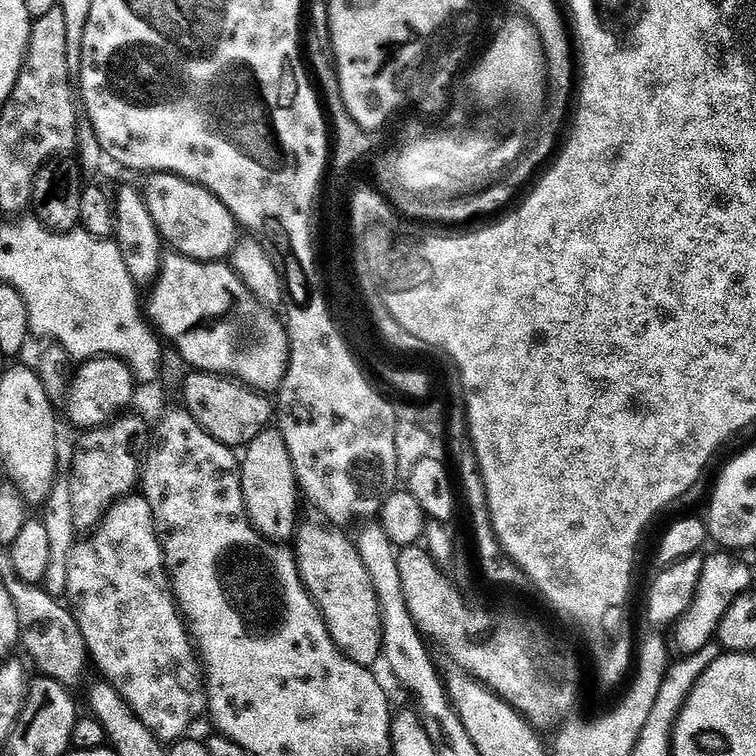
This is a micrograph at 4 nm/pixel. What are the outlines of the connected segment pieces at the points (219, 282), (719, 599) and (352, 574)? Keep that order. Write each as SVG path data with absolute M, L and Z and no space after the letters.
M179 254L163 257L160 273L151 285L152 297L146 300L146 316L155 331L165 341L173 340L180 356L193 369L223 374L243 382L249 389L261 394L272 394L279 389L290 365L291 342L283 323L278 324L256 295L240 280L240 275L224 262L191 260Z
M716 550L713 556L704 556L704 568L701 570L700 581L697 582L696 596L688 612L675 622L676 644L681 653L701 652L713 643L716 628L722 622L726 610L738 597L745 595L752 584L753 569L747 568L739 555L728 550Z
M328 522L322 524L299 525L294 537L294 555L296 565L300 568L300 577L306 586L306 590L312 595L312 600L319 608L324 624L328 627L328 633L336 647L362 667L371 669L375 660L379 661L382 656L382 643L384 640L383 629L380 626L380 603L376 598L376 591L370 582L370 576L366 574L366 566L362 566L360 551L355 543L339 527Z

